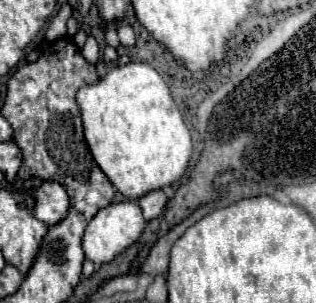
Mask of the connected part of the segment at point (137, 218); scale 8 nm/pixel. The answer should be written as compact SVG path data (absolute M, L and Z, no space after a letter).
M121 201L121 203L111 203L105 209L101 209L91 223L85 229L83 235L83 251L85 257L91 259L97 267L101 263L109 263L115 259L115 255L123 253L131 243L135 243L145 227L143 211L139 211L139 205L135 201Z

